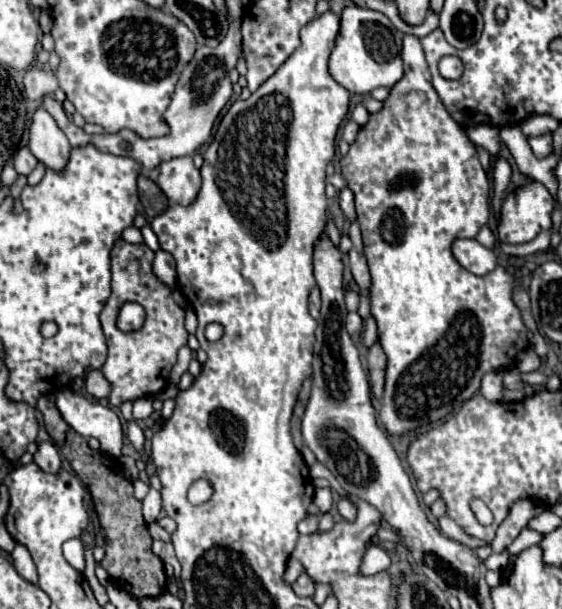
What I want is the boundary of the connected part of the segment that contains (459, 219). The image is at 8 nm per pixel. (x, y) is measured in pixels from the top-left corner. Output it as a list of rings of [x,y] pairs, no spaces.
[[[405,35],[403,37],[403,65],[405,65],[405,75],[399,83],[393,85],[389,99],[385,101],[383,109],[379,113],[373,113],[369,123],[361,127],[357,141],[351,145],[349,153],[341,159],[341,173],[347,179],[347,185],[355,193],[355,205],[357,205],[357,221],[361,225],[363,233],[363,243],[365,243],[365,257],[371,273],[371,287],[367,291],[367,299],[371,305],[371,315],[377,321],[377,335],[379,343],[387,355],[387,369],[385,369],[385,393],[381,399],[381,411],[379,411],[379,425],[385,429],[389,437],[401,437],[405,433],[417,431],[419,427],[425,427],[429,423],[437,423],[445,419],[453,409],[457,409],[463,401],[473,397],[479,391],[481,377],[489,371],[501,371],[503,367],[507,369],[509,365],[515,363],[517,353],[529,345],[527,341],[527,327],[521,317],[521,309],[513,301],[513,289],[515,289],[515,278],[505,267],[497,266],[492,272],[485,276],[477,276],[469,271],[465,271],[453,257],[451,253],[451,243],[455,241],[455,235],[477,235],[479,229],[487,223],[489,219],[489,179],[487,173],[483,171],[479,163],[479,155],[475,145],[469,141],[465,131],[453,121],[453,117],[447,113],[443,107],[439,95],[435,93],[431,85],[431,73],[425,61],[423,47],[415,35]]]

